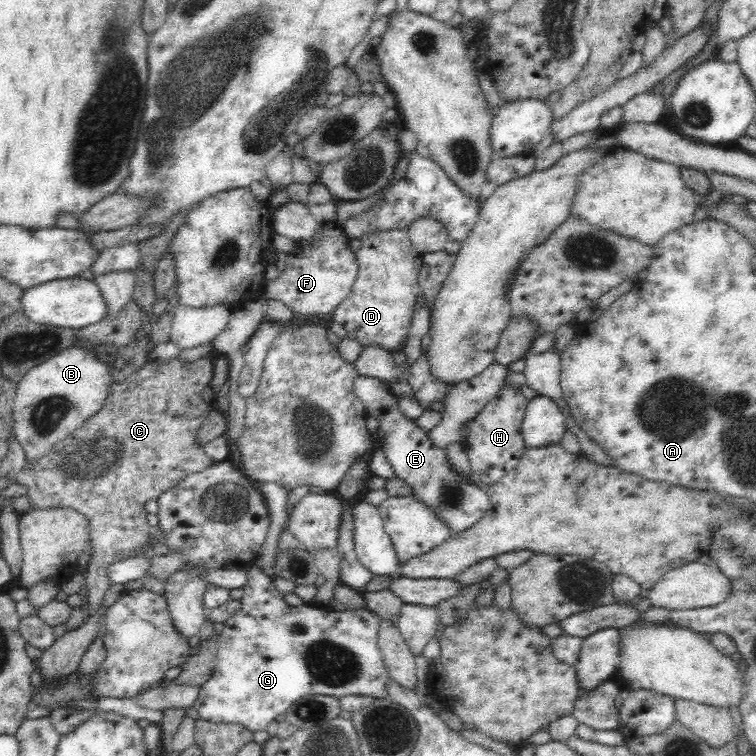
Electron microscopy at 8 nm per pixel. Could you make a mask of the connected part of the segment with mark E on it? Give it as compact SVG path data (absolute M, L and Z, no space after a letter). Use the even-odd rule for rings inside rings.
M356 375L353 387L354 394L365 406L367 416L379 422L374 434L376 446L384 449L396 475L414 488L413 496L434 509L453 532L462 532L474 526L490 508L487 488L480 482L470 485L448 469L444 448L432 446L428 433L400 412L398 398L386 383L374 377Z

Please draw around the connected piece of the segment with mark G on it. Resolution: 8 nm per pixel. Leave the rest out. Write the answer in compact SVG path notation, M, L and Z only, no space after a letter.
M253 565L246 573L246 582L241 586L243 597L241 598L241 607L238 612L224 623L224 629L218 639L217 666L214 668L212 677L200 686L197 702L193 705L198 711L200 719L206 723L213 724L236 724L238 727L247 728L250 732L264 731L266 727L276 721L281 714L285 714L292 704L301 700L303 696L312 696L312 694L321 694L322 696L334 696L336 699L343 698L350 694L354 696L368 696L370 699L386 699L389 692L389 673L387 672L383 655L378 645L378 630L380 630L380 618L371 610L366 608L344 609L338 611L335 609L324 609L312 607L312 604L302 604L292 607L284 602L283 596L274 588L273 580L268 576L266 571L262 571L262 567Z

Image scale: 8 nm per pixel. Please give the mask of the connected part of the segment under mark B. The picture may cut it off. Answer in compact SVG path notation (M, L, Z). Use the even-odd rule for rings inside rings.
M67 348L33 366L17 382L13 398L13 434L24 452L24 466L34 466L72 432L98 412L113 382L110 362L98 360L93 349Z

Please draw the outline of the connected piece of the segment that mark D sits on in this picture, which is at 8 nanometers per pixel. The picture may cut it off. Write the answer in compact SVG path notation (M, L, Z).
M388 228L384 232L374 230L368 234L362 234L360 238L353 241L358 272L350 294L334 308L330 319L334 324L339 324L344 328L346 337L358 341L363 347L375 344L388 352L400 351L406 342L406 338L408 338L408 334L410 334L414 310L417 310L421 296L418 274L423 268L423 253L414 247L407 232L408 230L401 230L400 228Z

